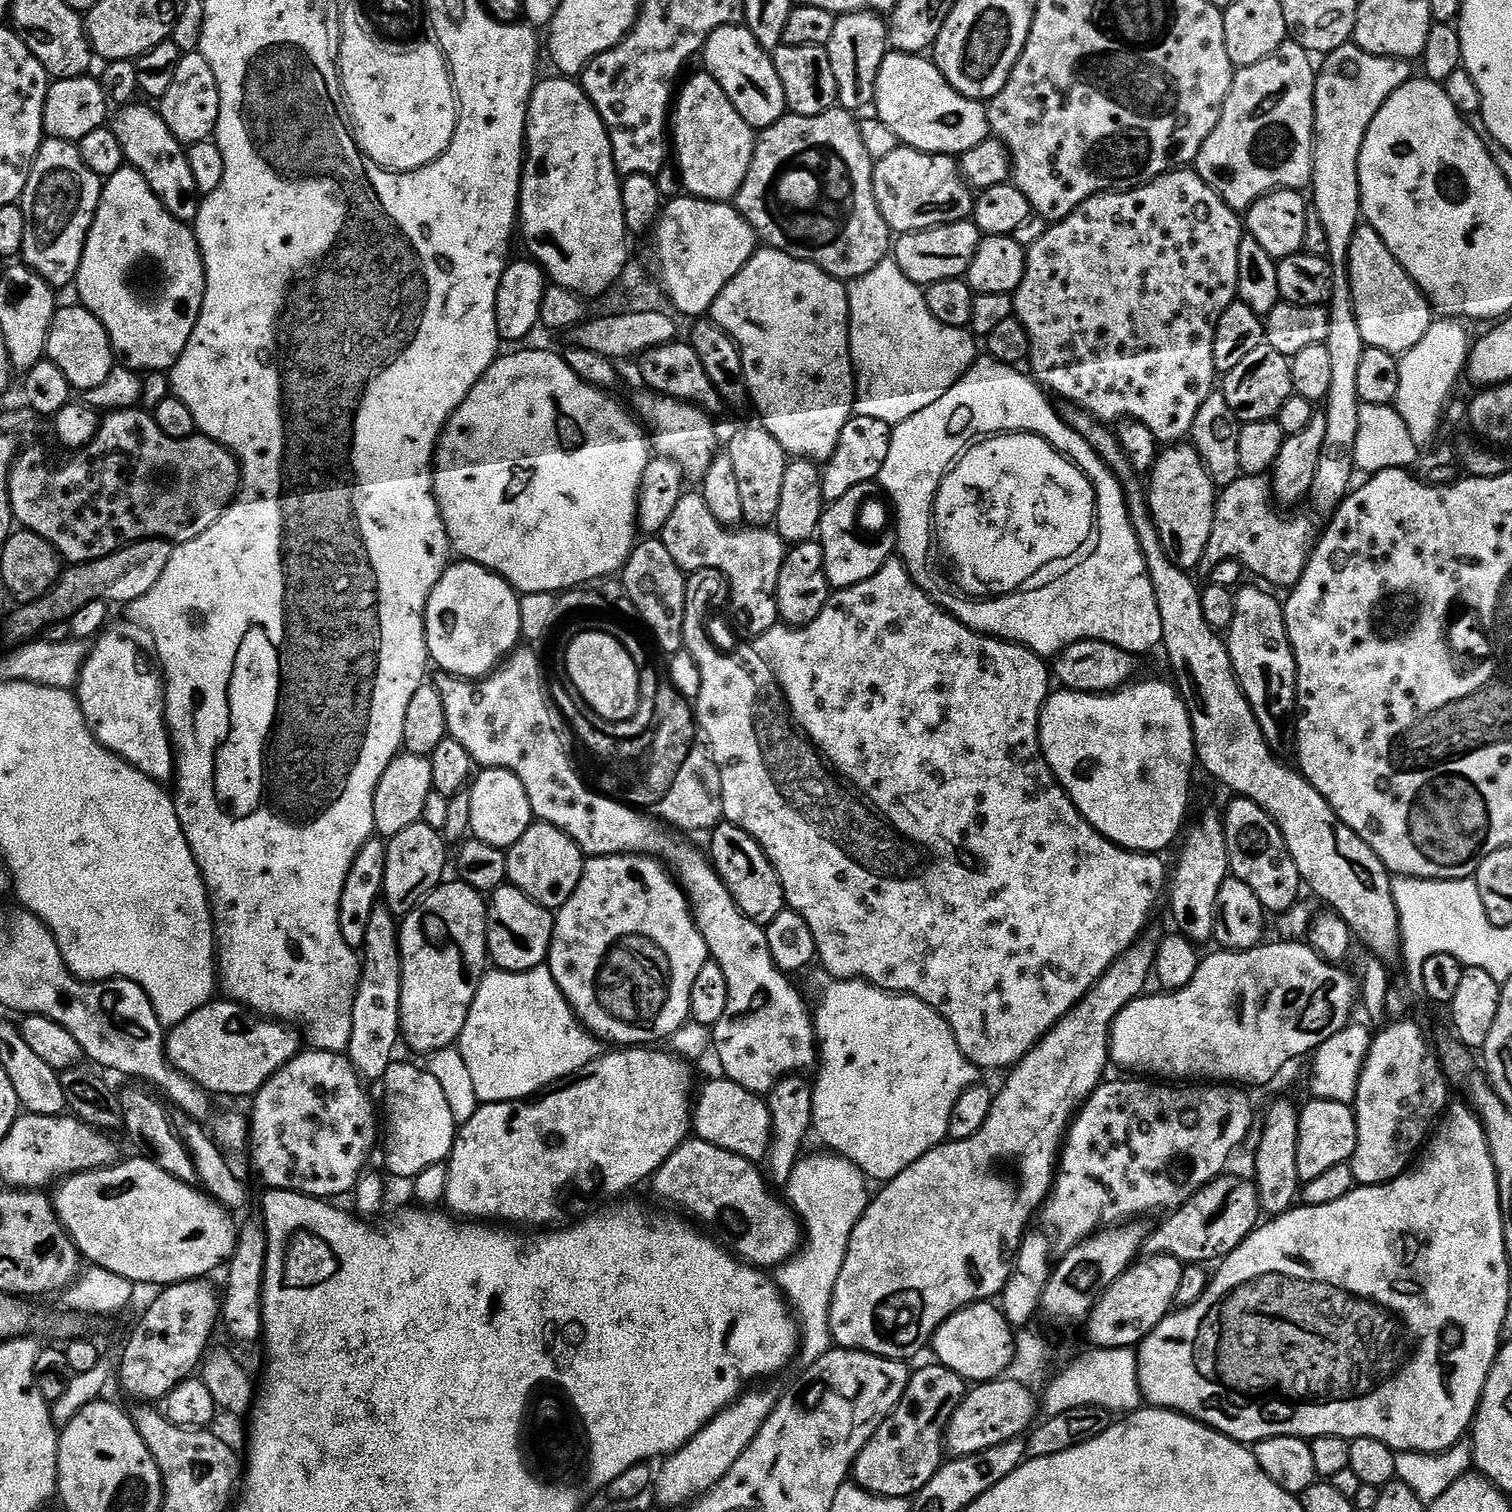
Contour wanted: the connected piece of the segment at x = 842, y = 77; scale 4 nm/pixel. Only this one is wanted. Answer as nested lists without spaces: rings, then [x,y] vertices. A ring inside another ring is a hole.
[[[846,12],[837,15],[834,34],[830,34],[830,42],[826,47],[830,67],[834,70],[834,82],[838,82],[837,105],[853,114],[863,113],[863,108],[875,101],[878,70],[890,51],[885,17],[875,12]]]

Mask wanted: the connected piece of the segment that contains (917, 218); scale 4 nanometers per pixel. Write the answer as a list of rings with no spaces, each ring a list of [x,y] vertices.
[[[901,146],[886,158],[875,161],[872,169],[874,198],[882,218],[886,218],[893,233],[921,232],[927,228],[937,228],[940,224],[952,224],[956,220],[967,220],[972,215],[974,203],[973,189],[968,187],[960,175],[960,165],[951,156],[937,156],[931,152],[919,152],[917,148]]]

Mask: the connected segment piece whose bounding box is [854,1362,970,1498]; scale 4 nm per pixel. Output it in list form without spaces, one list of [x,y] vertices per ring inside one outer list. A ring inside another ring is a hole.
[[[939,1362],[931,1363],[911,1373],[906,1394],[902,1394],[898,1406],[858,1454],[854,1480],[868,1492],[912,1498],[940,1469],[940,1455],[946,1452],[948,1423],[970,1388],[954,1370]]]

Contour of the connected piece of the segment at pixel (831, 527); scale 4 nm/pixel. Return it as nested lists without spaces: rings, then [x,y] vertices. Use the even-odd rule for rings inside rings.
[[[869,485],[854,486],[850,494],[842,494],[838,502],[827,505],[824,516],[820,520],[818,542],[824,547],[824,569],[829,585],[833,589],[858,586],[858,582],[866,582],[866,578],[874,578],[878,570],[887,560],[893,559],[897,551],[895,535],[881,534],[869,538],[860,530],[860,511],[864,501],[870,496]]]

